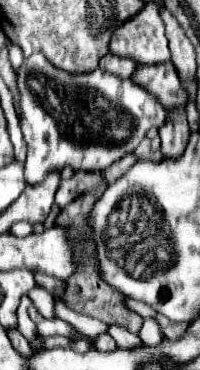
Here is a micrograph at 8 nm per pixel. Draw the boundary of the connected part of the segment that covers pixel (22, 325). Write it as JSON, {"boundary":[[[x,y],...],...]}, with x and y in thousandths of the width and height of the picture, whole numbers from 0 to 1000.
{"boundary":[[[110,800],[100,811],[100,827],[80,838],[80,854],[90,854],[90,892],[140,914],[140,919],[170,919],[170,908],[190,908],[180,897],[180,876],[150,865],[140,854],[140,832],[160,827],[160,811],[140,800]]]}

